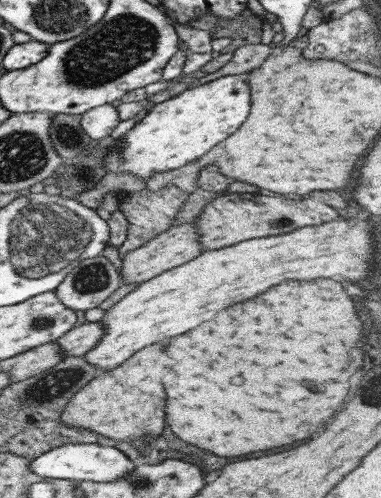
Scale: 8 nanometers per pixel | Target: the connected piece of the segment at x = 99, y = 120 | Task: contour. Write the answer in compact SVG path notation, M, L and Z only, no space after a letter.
M111 103L90 108L80 115L81 129L89 139L98 142L103 138L110 137L110 133L120 121L117 109Z

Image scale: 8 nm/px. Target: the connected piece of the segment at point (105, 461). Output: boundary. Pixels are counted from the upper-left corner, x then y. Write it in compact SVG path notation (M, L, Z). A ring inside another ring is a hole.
M69 443L55 447L50 451L31 459L29 470L33 474L54 479L73 480L74 482L110 482L123 478L133 470L135 462L131 461L124 453L111 446L101 446L97 443Z

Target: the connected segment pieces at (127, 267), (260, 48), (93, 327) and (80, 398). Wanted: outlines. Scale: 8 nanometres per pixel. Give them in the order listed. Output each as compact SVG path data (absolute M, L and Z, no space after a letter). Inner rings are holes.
M193 221L172 225L165 232L161 232L161 234L148 240L143 246L139 246L139 248L135 248L123 256L120 284L145 282L166 270L175 269L181 264L190 262L192 258L199 256L202 252L203 247L199 243L197 227L193 225Z
M247 44L231 49L229 62L225 62L215 72L207 73L205 76L197 78L196 84L205 84L221 76L244 74L259 68L265 58L271 54L271 47L265 44Z
M88 322L65 332L55 340L55 343L61 347L63 356L79 356L91 350L104 334L103 323Z
M165 342L145 346L117 367L100 372L69 398L60 415L61 423L93 431L116 442L141 438L149 444L153 439L151 436L157 436L161 428L165 428L165 392L161 390L161 374L167 372L171 364L163 354L165 346Z

